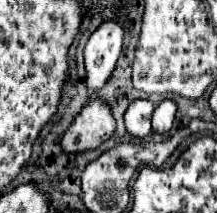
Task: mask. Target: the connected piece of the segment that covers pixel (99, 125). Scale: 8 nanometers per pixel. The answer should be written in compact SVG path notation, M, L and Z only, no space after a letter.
M94 100L76 116L72 126L62 134L60 148L68 156L94 150L112 136L114 128L116 122L110 108L104 102Z

